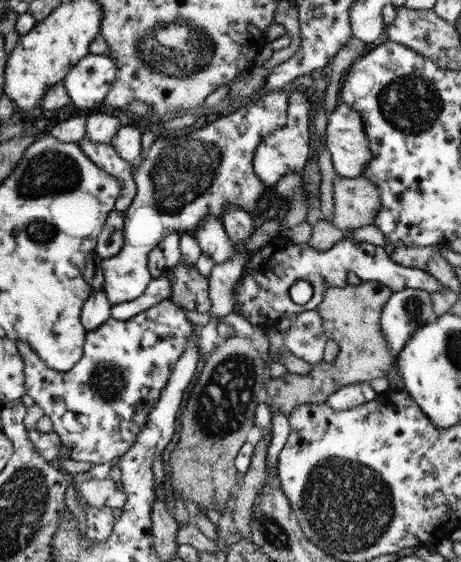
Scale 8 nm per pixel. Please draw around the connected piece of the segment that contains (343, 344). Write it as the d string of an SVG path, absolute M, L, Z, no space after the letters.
M361 281L357 285L343 288L331 287L325 291L323 301L317 305L317 312L323 320L323 332L337 342L339 353L332 363L317 362L309 374L289 373L266 382L265 403L272 413L281 411L289 416L301 404L325 403L337 389L347 384L369 383L373 378L387 378L395 358L381 332L381 311L393 290L383 283Z

